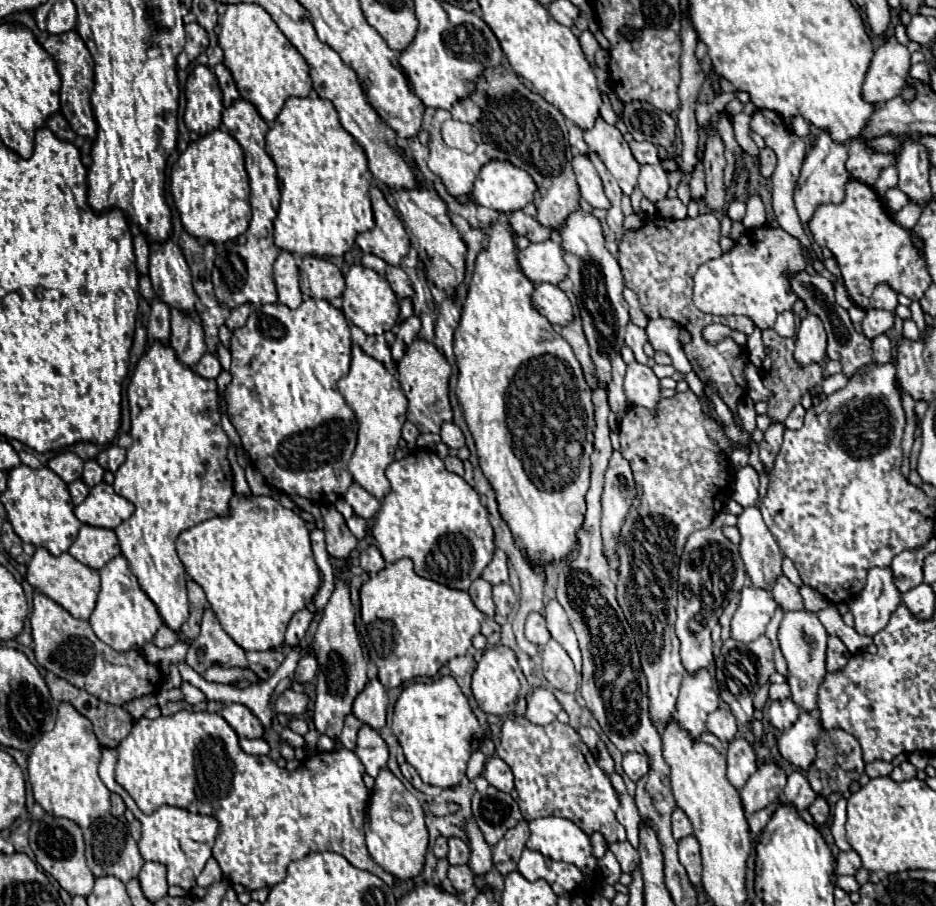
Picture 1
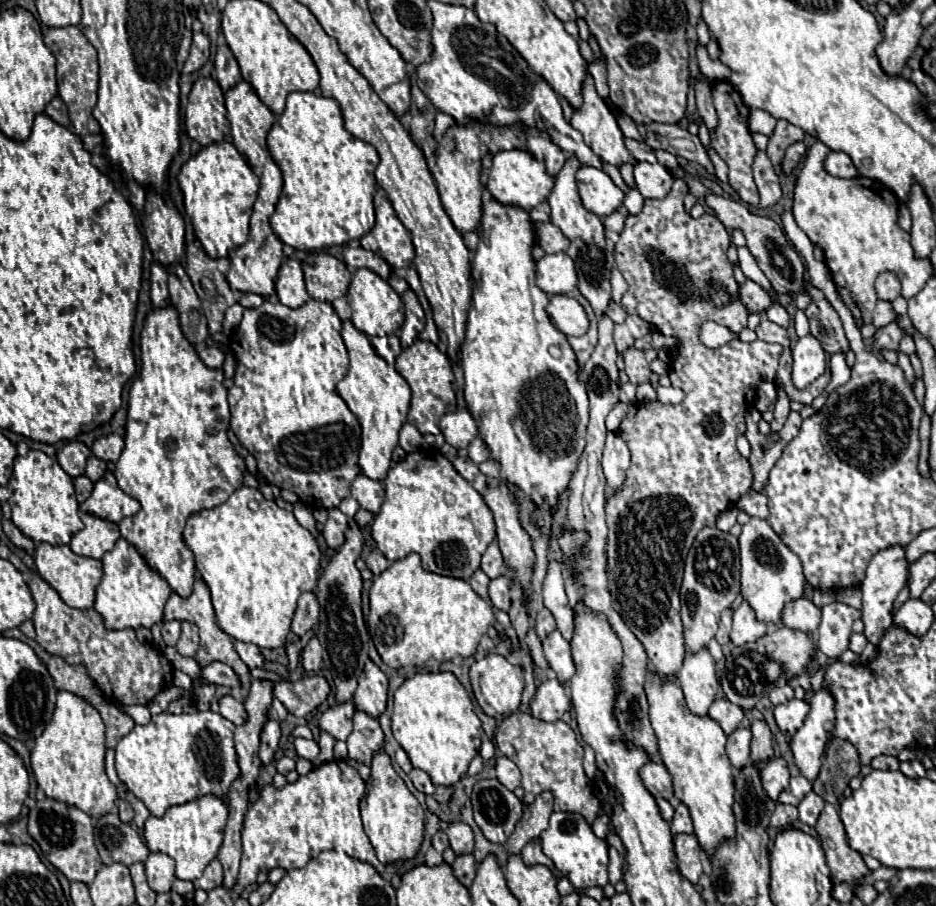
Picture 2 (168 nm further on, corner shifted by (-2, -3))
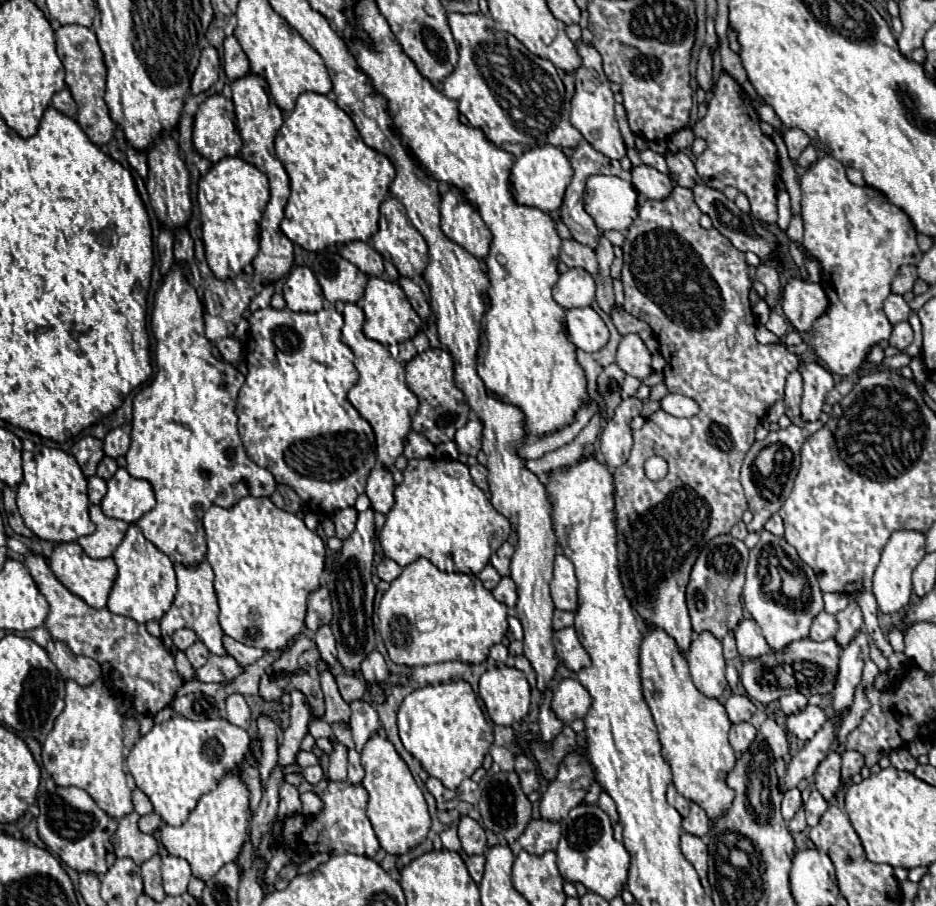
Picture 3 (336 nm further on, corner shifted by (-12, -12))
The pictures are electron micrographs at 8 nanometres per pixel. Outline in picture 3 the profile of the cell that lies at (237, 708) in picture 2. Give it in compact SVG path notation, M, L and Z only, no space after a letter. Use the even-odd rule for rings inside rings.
M231 694L227 696L227 720L243 730L247 730L251 726L251 708L245 700L245 696L241 694Z

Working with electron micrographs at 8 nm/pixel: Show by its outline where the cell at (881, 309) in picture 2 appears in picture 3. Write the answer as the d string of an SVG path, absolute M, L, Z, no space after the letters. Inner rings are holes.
M889 294L885 300L885 314L891 324L897 324L901 320L907 320L909 316L909 304L903 300L901 294Z

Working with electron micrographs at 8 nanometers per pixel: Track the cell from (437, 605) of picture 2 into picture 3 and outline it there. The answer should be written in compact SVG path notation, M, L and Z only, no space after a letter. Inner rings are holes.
M419 558L405 566L383 594L379 632L395 664L411 668L449 660L481 664L489 656L489 648L507 634L507 612L509 608L497 602L477 576L441 572L427 558ZM427 620L431 626L423 628Z

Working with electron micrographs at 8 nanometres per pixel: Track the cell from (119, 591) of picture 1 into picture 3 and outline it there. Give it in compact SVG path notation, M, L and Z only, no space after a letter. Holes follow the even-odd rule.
M133 522L129 524L129 530L123 542L113 552L113 560L119 568L119 574L109 594L107 608L115 614L137 620L139 624L145 624L149 620L159 620L173 604L173 596L177 592L175 570L173 570L173 562L169 560L169 556L157 550L157 546L153 546L153 542L149 542L141 534L141 528Z

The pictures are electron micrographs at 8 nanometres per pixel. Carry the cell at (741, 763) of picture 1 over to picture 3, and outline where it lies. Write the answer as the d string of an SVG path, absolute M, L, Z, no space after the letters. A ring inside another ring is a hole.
M749 722L733 724L733 726L731 726L731 732L729 732L729 742L731 742L733 750L735 750L737 754L745 752L745 750L751 746L751 742L753 742L755 732L757 732L757 730L755 730Z

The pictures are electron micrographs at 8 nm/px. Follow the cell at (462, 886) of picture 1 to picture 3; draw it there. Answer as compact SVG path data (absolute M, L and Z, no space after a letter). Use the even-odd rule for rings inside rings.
M469 856L465 860L467 864L467 870L471 874L471 878L479 884L481 882L481 876L483 876L483 866L485 866L485 856Z

